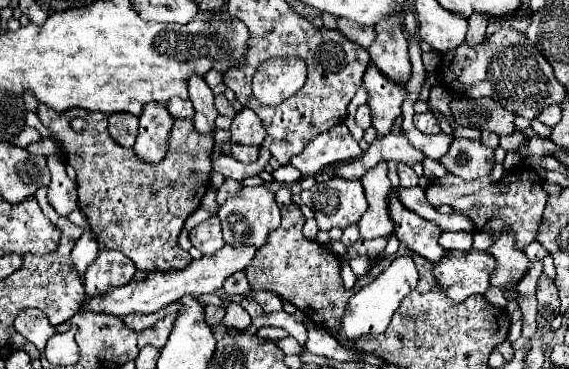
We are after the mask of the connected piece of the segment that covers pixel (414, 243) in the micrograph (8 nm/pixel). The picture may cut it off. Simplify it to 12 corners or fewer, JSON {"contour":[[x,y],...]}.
{"contour":[[390,194],[394,236],[426,260],[440,262],[442,230],[402,208]]}

